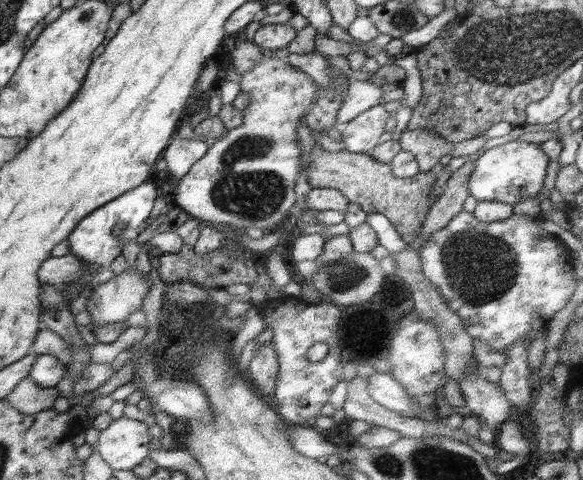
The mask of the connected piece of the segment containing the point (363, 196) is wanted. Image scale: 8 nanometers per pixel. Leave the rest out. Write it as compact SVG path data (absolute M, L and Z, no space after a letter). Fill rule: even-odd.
M319 144L313 146L308 165L308 178L313 187L338 189L350 202L360 205L367 214L383 214L391 221L401 240L409 244L419 238L419 230L434 203L430 193L439 174L433 171L419 172L413 177L403 179L395 177L389 164L376 161L368 154L349 151L330 153Z

